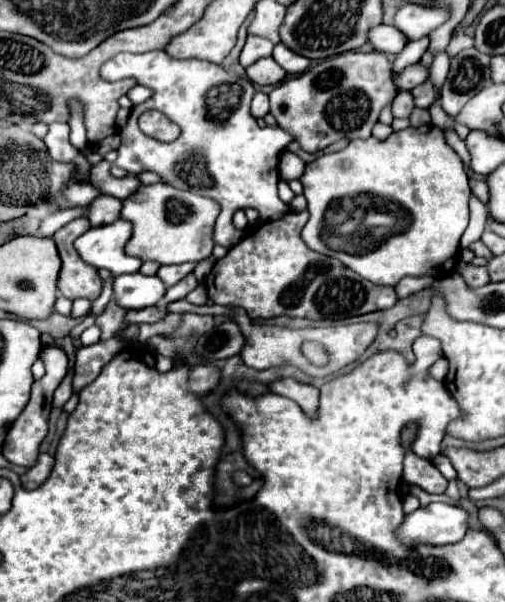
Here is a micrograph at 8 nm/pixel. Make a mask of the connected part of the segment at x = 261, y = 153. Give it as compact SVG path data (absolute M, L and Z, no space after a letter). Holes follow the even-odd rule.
M164 51L140 55L118 53L100 67L100 77L104 81L134 77L140 85L154 89L152 99L132 107L128 123L120 131L122 143L114 165L128 173L154 171L176 189L194 191L218 201L222 207L214 229L214 241L218 245L230 249L244 237L244 231L238 231L232 225L232 215L238 209L252 207L260 213L262 221L280 219L288 213L288 205L280 201L276 187L280 181L280 155L292 143L292 135L286 129L282 131L280 125L260 127L256 123L250 113L250 101L256 93L250 79L242 79L210 61L172 59ZM150 109L164 113L182 127L182 133L174 143L158 143L140 131L138 117Z

